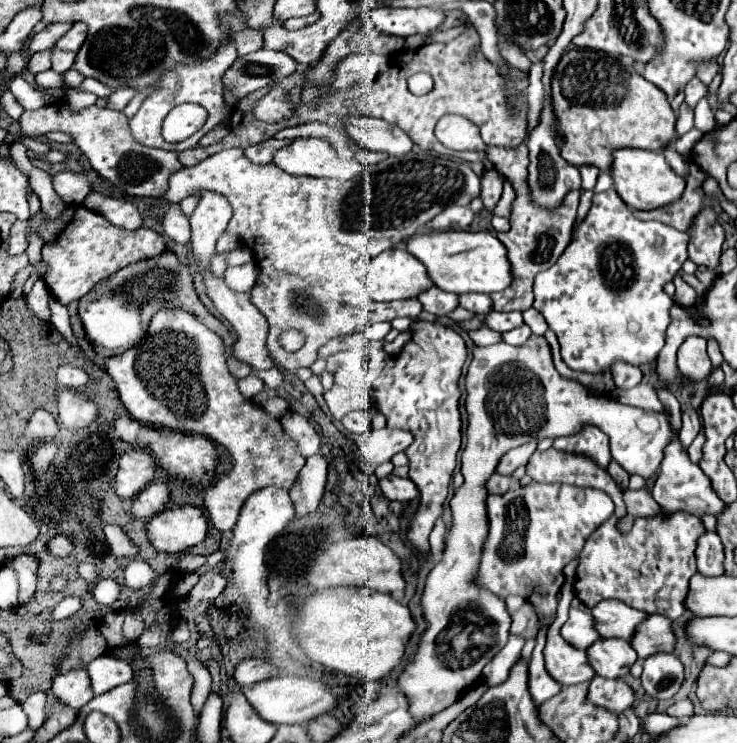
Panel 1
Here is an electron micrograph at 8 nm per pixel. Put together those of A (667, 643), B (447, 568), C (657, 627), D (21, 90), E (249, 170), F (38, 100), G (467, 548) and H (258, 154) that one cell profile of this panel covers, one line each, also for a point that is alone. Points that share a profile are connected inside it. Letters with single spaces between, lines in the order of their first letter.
A C
B G
D F
E
H

